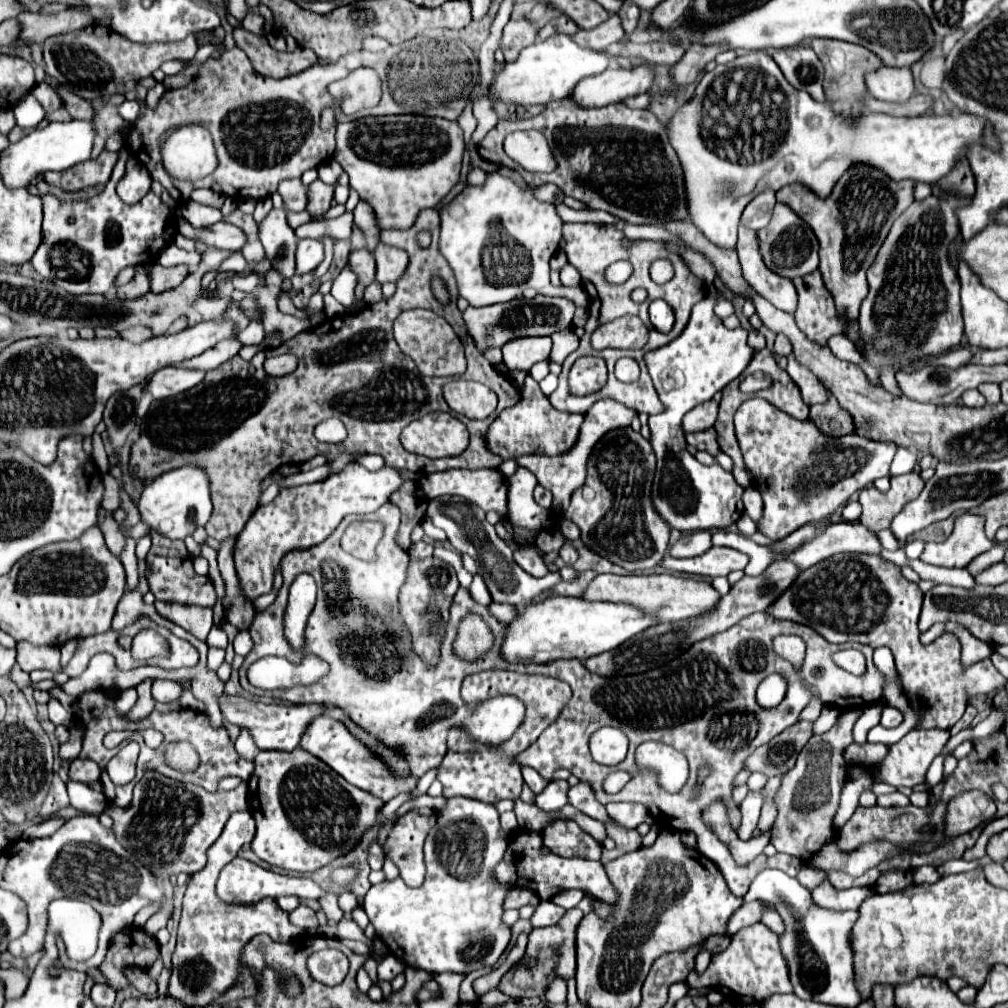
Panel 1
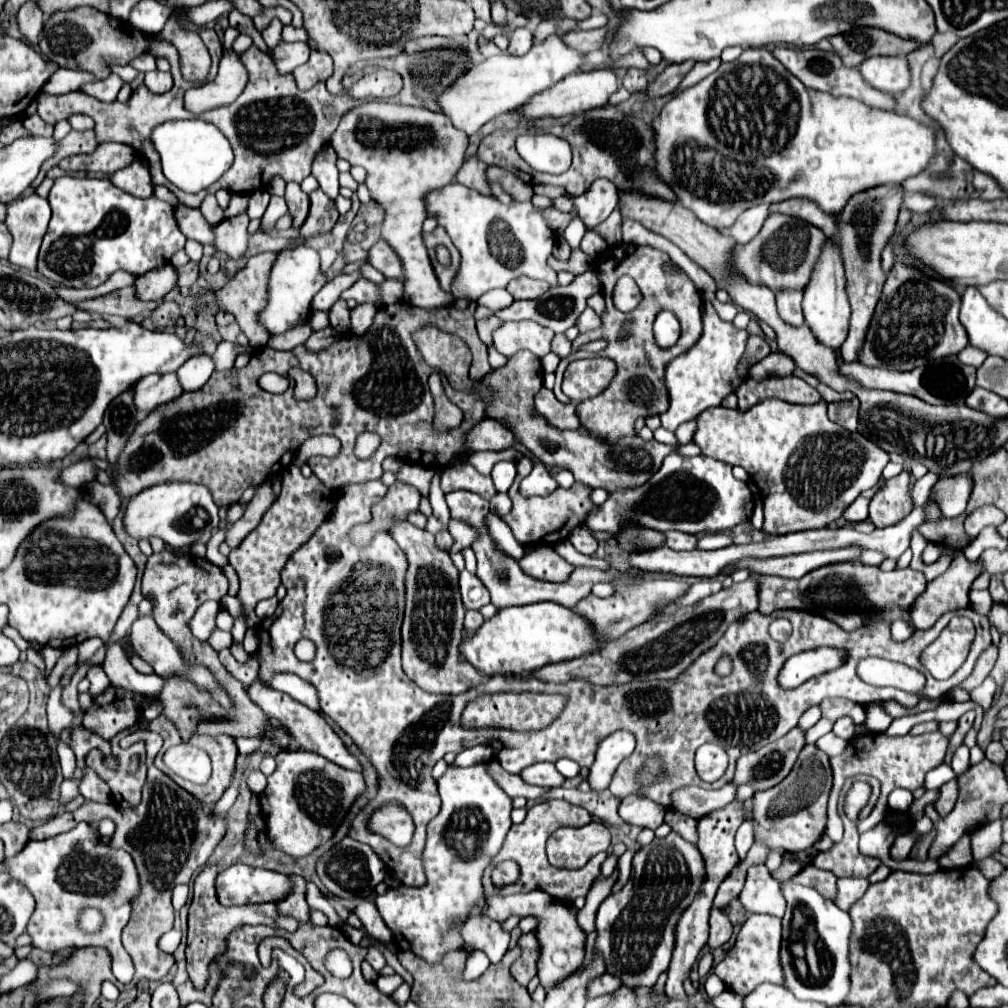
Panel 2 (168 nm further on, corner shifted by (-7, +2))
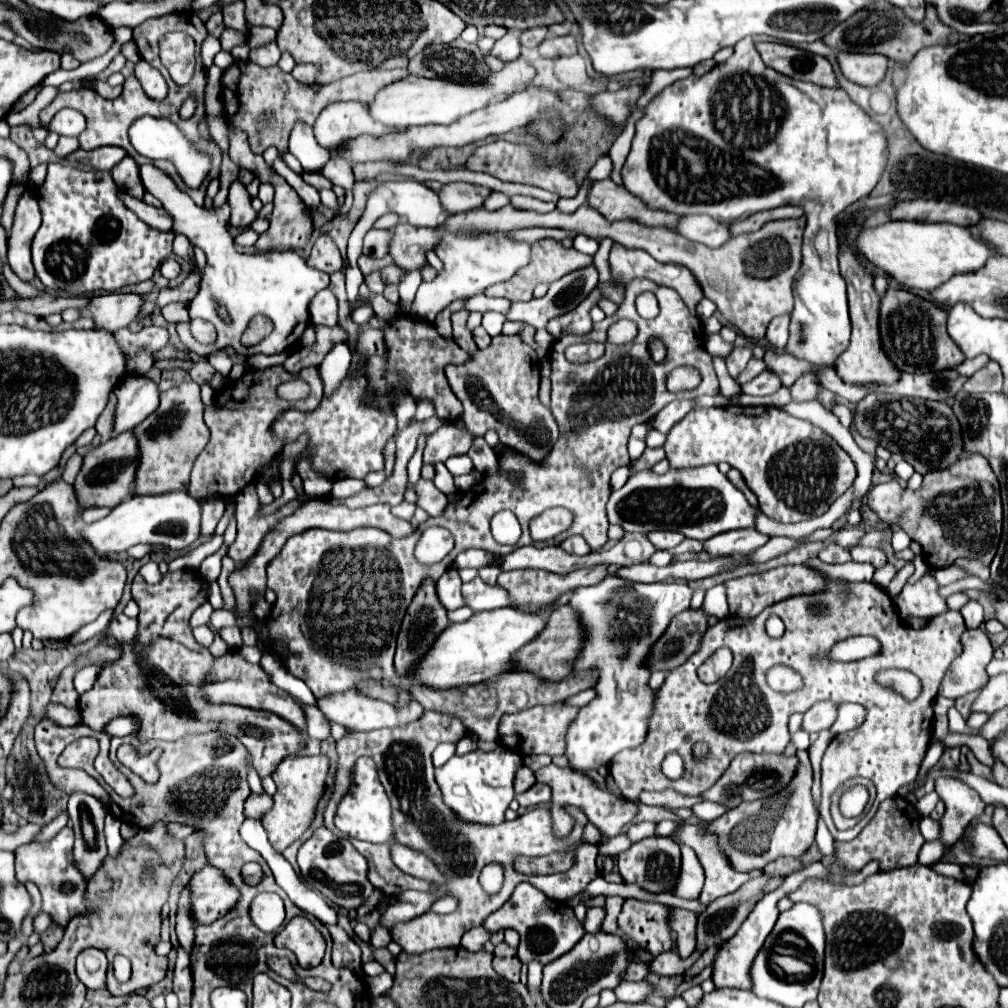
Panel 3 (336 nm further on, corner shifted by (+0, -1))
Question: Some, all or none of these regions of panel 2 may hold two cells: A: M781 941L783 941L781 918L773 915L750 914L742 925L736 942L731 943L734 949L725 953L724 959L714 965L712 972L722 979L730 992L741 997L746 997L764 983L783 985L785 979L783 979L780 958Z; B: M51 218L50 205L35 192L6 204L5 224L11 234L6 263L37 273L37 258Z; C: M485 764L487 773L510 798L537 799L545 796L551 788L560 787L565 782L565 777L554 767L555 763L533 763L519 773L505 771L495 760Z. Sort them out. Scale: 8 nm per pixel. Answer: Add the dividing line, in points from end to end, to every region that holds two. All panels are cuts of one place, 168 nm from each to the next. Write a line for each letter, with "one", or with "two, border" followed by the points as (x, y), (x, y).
A: one
B: one
C: two, border (519, 773), (526, 782), (545, 786), (549, 789)

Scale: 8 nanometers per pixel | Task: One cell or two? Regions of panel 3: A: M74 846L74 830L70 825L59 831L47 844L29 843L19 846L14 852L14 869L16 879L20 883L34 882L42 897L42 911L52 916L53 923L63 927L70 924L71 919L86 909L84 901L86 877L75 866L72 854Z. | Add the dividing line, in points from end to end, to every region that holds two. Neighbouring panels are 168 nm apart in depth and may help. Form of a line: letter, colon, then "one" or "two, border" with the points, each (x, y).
A: one

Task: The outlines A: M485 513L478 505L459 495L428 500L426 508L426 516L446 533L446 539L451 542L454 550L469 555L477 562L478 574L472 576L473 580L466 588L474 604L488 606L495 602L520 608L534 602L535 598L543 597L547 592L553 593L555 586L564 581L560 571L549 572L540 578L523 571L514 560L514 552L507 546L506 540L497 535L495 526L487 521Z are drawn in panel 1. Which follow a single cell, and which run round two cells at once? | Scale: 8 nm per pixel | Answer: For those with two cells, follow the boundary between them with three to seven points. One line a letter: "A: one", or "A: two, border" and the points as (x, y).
A: two, border (479, 574), (486, 588), (492, 601)

